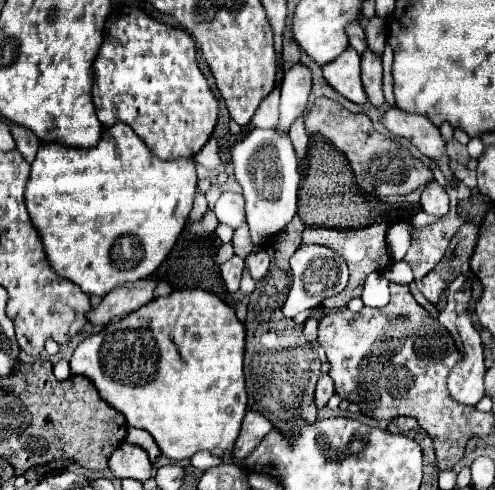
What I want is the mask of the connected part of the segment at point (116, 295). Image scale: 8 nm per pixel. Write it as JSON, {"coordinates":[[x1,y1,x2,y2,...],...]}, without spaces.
{"coordinates":[[141,280,137,284,125,284,121,288,115,288,85,314,87,322,107,326,109,322,113,322,113,318,127,316,127,312,133,312,143,304,151,302,155,286,157,280]]}

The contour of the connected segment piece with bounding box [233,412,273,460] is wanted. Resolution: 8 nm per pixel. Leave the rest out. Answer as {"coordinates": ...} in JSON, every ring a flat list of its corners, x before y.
{"coordinates":[[247,412,243,418,241,434,233,448,233,456,237,460,247,458,271,430,273,430,273,424,269,424,269,420,265,420,265,416,257,414,257,412]]}

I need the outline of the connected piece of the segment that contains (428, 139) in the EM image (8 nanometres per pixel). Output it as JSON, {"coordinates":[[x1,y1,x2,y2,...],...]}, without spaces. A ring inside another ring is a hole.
{"coordinates":[[393,106,387,108,381,122,389,132,407,138,421,154,429,158,443,158,447,152,447,144,443,142,439,128,423,114,409,114]]}

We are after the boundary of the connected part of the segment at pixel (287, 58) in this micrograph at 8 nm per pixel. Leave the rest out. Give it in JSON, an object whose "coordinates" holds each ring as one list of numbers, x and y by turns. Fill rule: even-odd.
{"coordinates":[[291,28,285,30,285,44,283,44,283,66,285,70,289,70,291,66,299,64,299,56,301,56,301,50,299,46,293,42,293,36,291,36]]}

